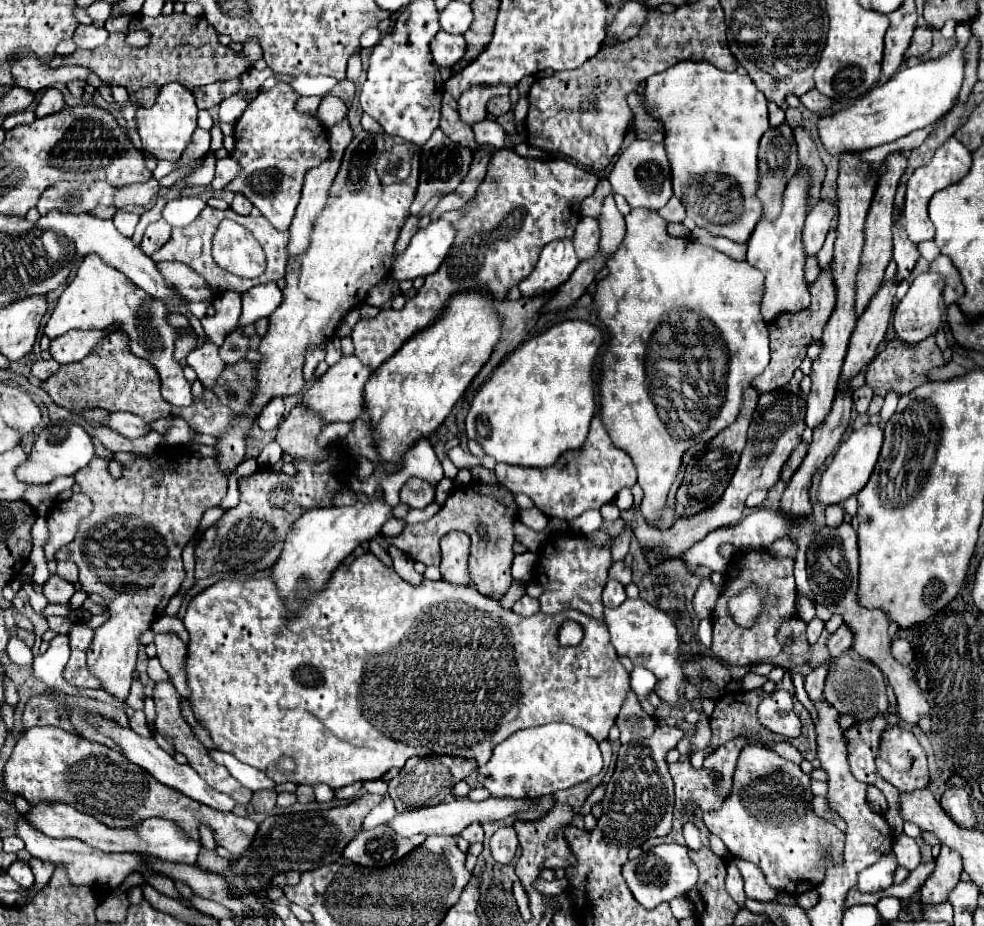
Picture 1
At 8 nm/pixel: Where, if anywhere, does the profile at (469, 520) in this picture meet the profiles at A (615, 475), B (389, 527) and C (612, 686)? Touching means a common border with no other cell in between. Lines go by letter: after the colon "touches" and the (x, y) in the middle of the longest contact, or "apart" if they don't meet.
A: touches (506, 488)
B: touches (397, 535)
C: touches (484, 594)

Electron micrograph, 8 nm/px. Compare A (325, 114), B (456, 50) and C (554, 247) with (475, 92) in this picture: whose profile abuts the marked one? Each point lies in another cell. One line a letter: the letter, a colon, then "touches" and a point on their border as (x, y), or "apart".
A: apart
B: apart
C: apart

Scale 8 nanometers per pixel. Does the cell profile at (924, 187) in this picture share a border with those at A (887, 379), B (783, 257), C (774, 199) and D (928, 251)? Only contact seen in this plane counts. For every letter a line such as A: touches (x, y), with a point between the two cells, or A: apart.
A: apart
B: apart
C: apart
D: touches (924, 241)

